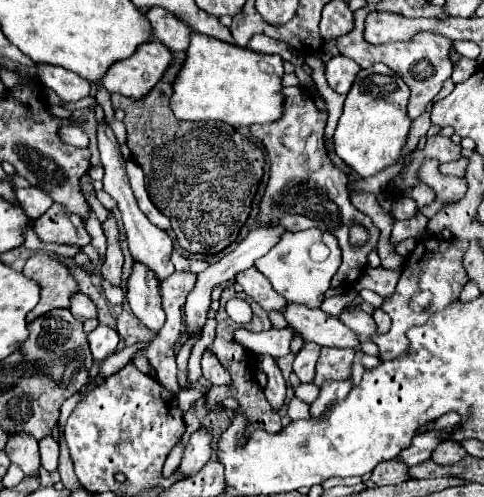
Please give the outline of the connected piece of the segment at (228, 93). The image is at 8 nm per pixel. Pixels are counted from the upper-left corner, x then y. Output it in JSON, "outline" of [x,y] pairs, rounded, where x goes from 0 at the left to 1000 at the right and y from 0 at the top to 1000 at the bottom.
{"outline":[[[397,64],[393,68],[393,93],[384,101],[384,121],[355,169],[355,197],[351,197],[351,217],[360,225],[364,237],[372,241],[455,241],[455,245],[467,245],[483,258],[496,258],[496,254],[521,254],[521,249],[554,249],[554,245],[566,245],[583,233],[583,153],[587,153],[587,121],[583,113],[574,109],[562,109],[562,113],[550,113],[550,109],[529,109],[512,97],[496,97],[496,93],[483,93],[483,89],[471,89],[471,85],[459,85],[459,80],[446,80],[446,76],[434,76],[434,72],[421,72],[421,68],[409,68],[409,64]]]}

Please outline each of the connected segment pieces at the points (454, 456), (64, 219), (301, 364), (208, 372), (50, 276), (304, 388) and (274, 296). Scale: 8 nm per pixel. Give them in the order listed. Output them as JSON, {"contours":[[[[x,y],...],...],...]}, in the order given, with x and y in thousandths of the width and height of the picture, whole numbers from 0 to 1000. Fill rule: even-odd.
{"contours":[[[[921,885],[905,897],[905,905],[897,905],[893,913],[893,926],[909,938],[930,938],[930,934],[942,934],[946,926],[955,926],[963,918],[963,905],[955,901],[950,889],[942,885]]],[[[107,410],[79,443],[70,443],[70,467],[87,487],[178,495],[190,483],[174,447],[120,410]]],[[[632,688],[628,700],[612,712],[607,724],[607,748],[624,769],[645,769],[649,753],[653,753],[653,728],[661,716],[665,696],[657,696],[653,688]]],[[[421,708],[417,716],[417,757],[446,777],[475,777],[479,761],[467,748],[467,740],[450,728],[450,720],[442,720],[438,708]]],[[[70,511],[66,519],[58,519],[45,551],[70,559],[87,584],[83,612],[58,632],[58,648],[112,620],[140,620],[145,596],[161,588],[161,571],[145,555],[140,539],[95,511]]],[[[620,773],[616,781],[607,781],[612,801],[620,801],[632,813],[645,813],[657,801],[657,781],[649,773]]],[[[512,539],[496,551],[488,551],[483,559],[504,588],[529,604],[545,624],[583,624],[583,616],[591,616],[591,604],[562,579],[562,571],[529,543],[529,539]]]]}

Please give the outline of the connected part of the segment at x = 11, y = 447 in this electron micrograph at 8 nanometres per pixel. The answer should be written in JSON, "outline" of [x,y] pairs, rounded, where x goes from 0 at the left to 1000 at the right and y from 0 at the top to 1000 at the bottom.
{"outline":[[[21,873],[8,905],[25,926],[25,934],[37,934],[54,958],[66,958],[79,950],[83,942],[79,885],[70,885],[66,873]]]}

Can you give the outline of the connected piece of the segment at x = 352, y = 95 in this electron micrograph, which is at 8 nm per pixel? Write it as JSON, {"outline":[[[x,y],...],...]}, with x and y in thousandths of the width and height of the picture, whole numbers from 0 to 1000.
{"outline":[[[773,129],[744,141],[731,173],[715,189],[711,225],[690,270],[694,310],[748,358],[773,354],[802,334],[822,330],[839,294],[851,237],[843,233],[847,177],[798,129]]]}

